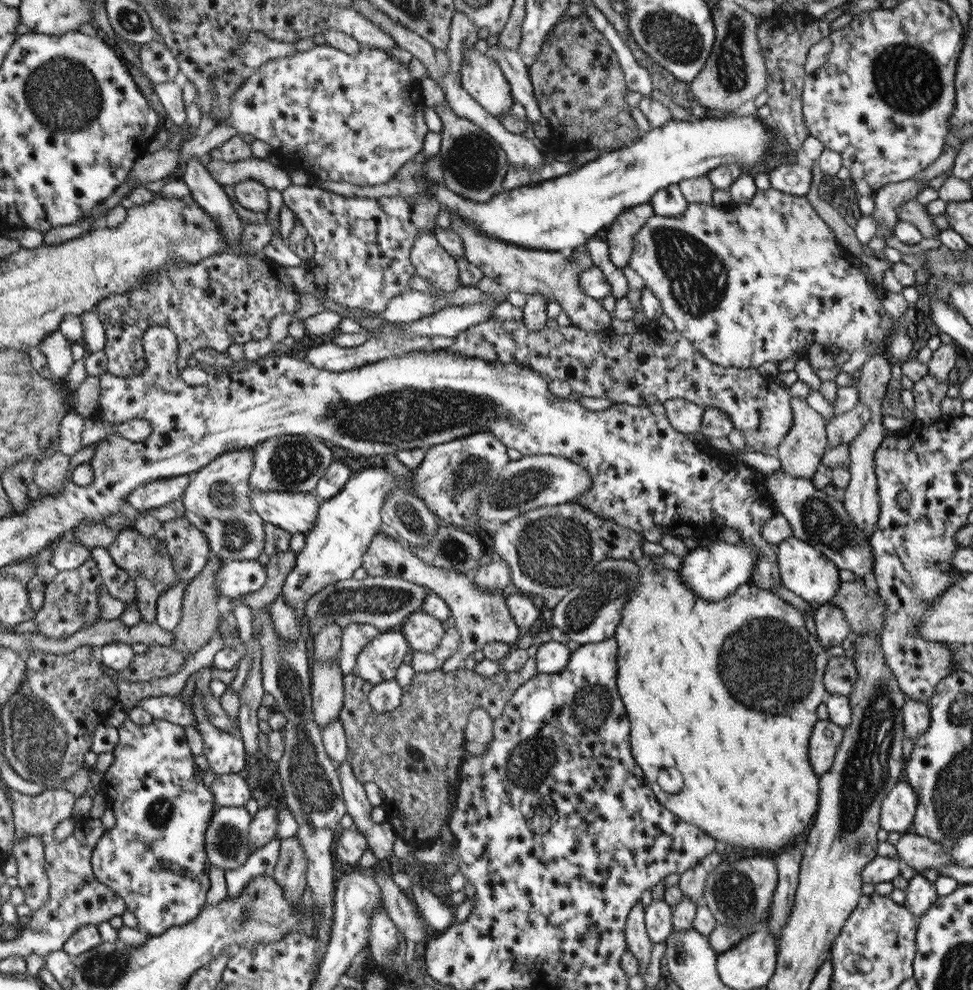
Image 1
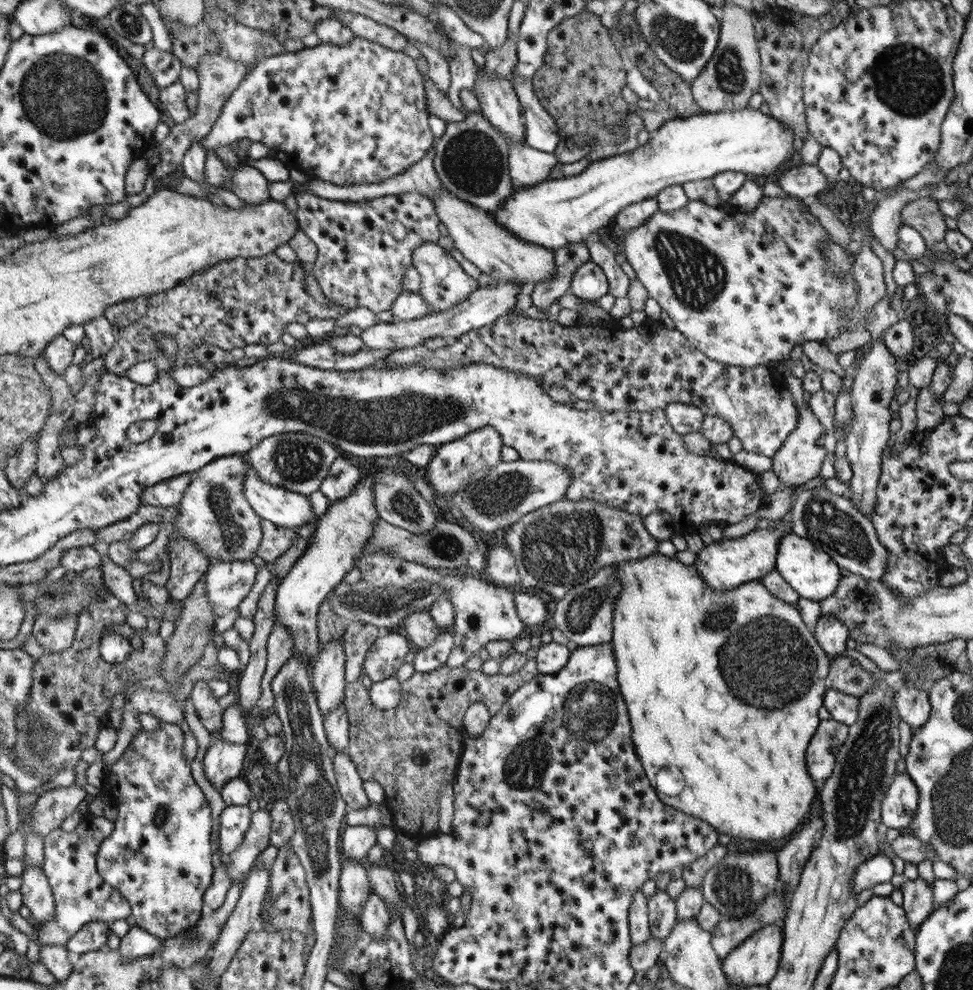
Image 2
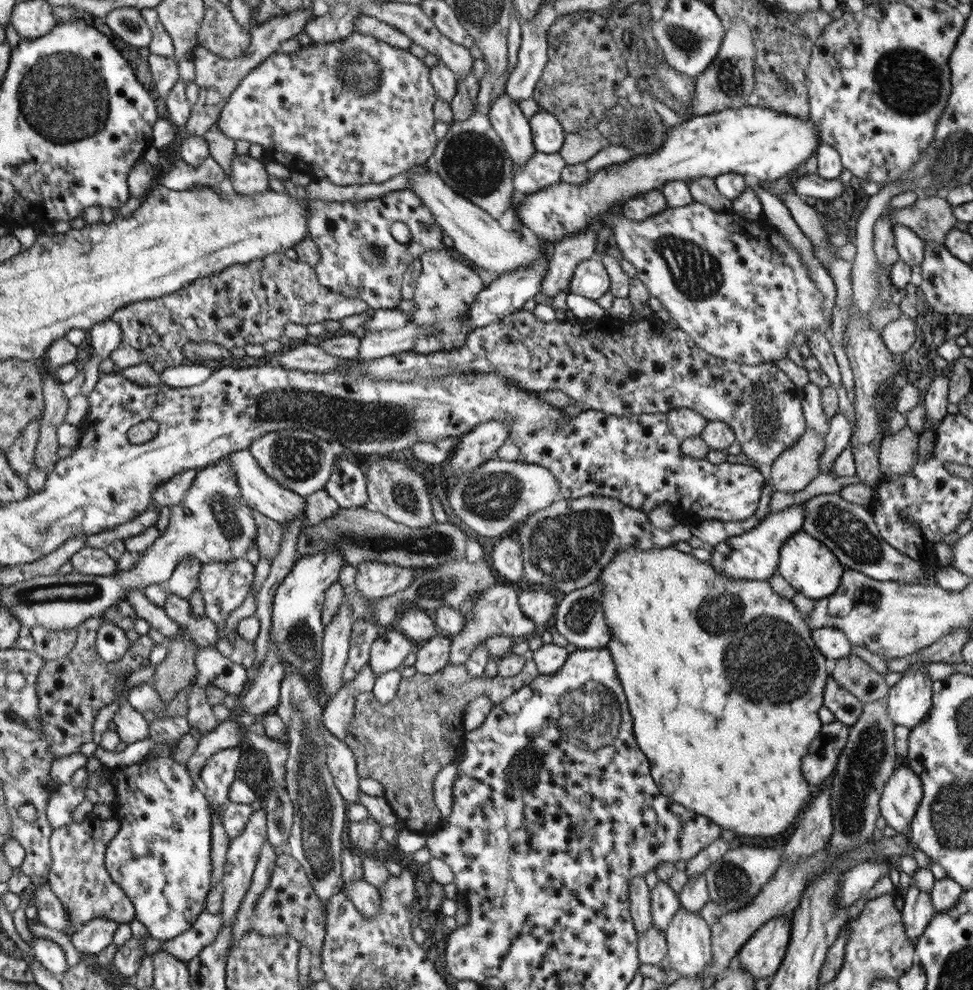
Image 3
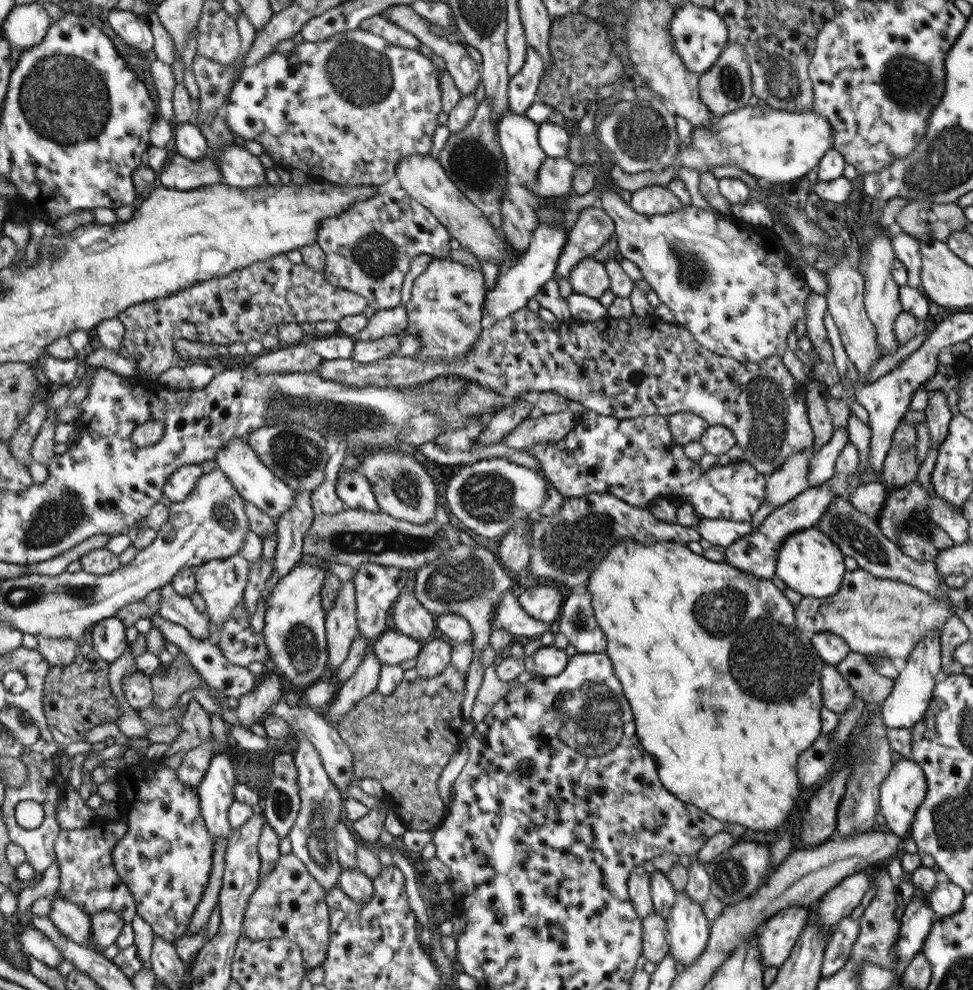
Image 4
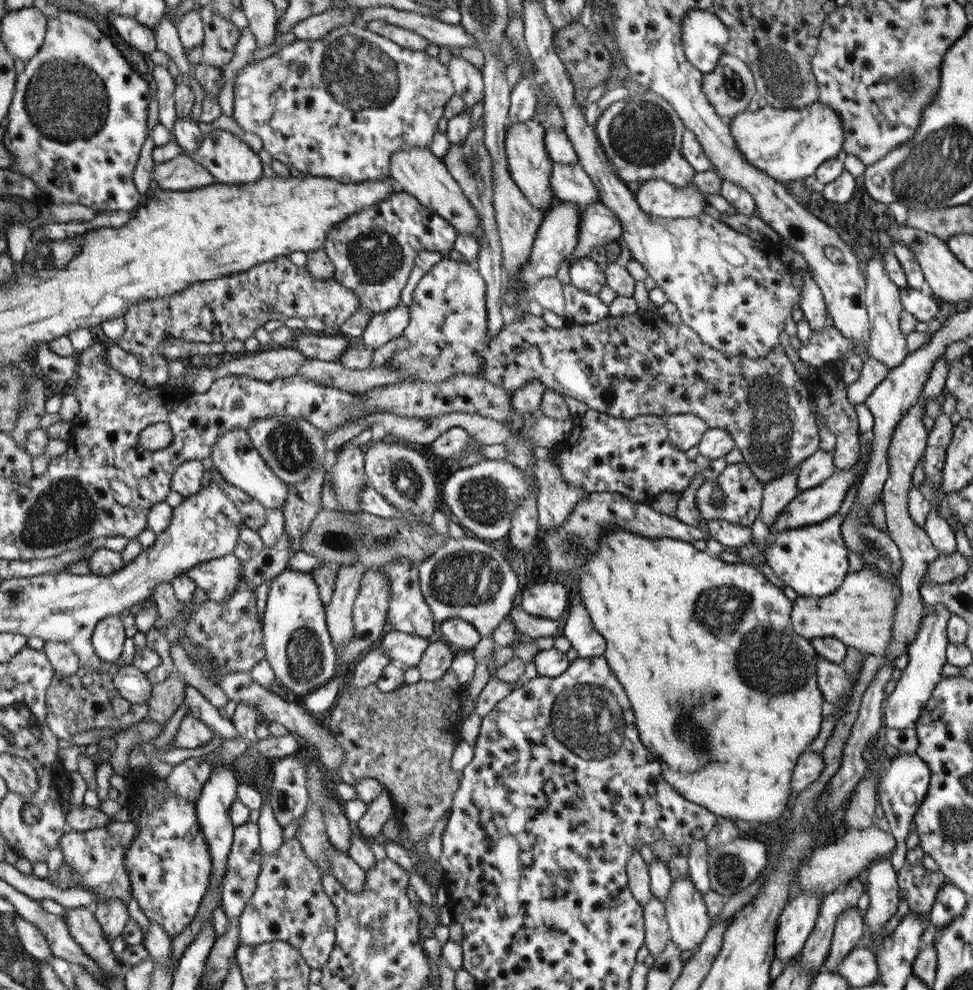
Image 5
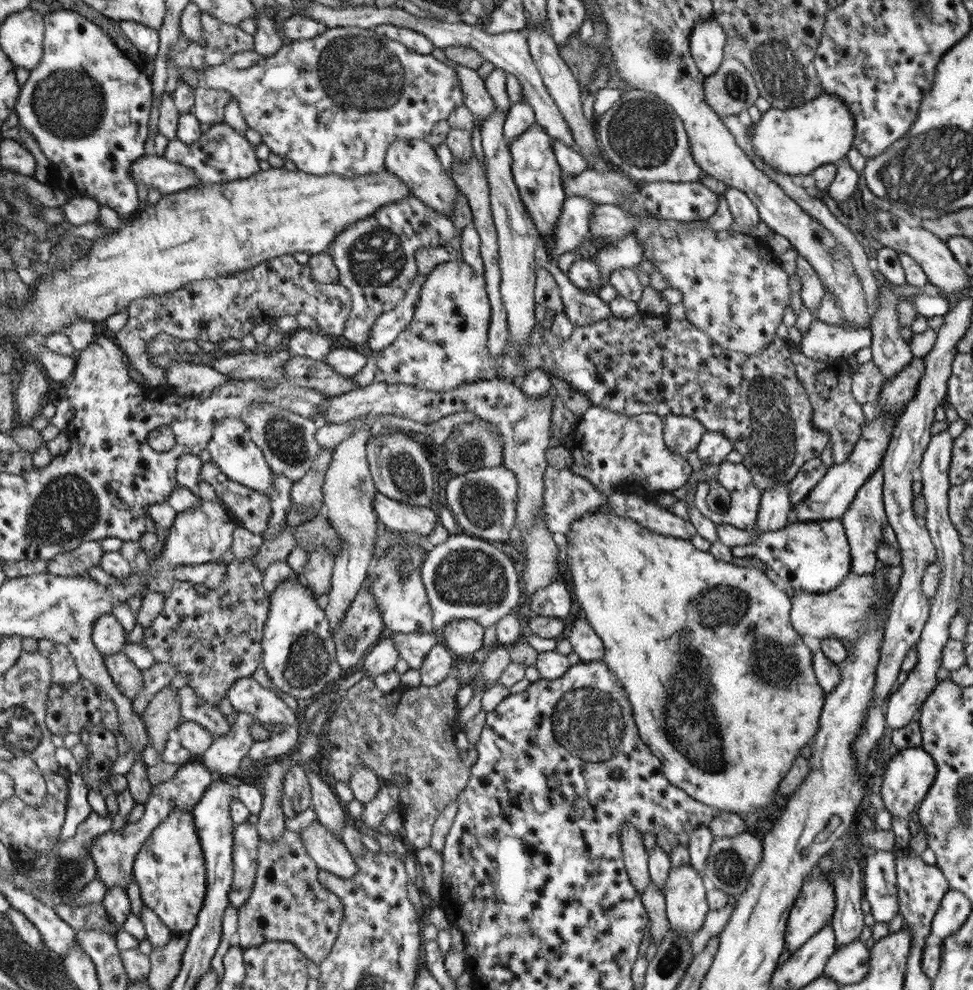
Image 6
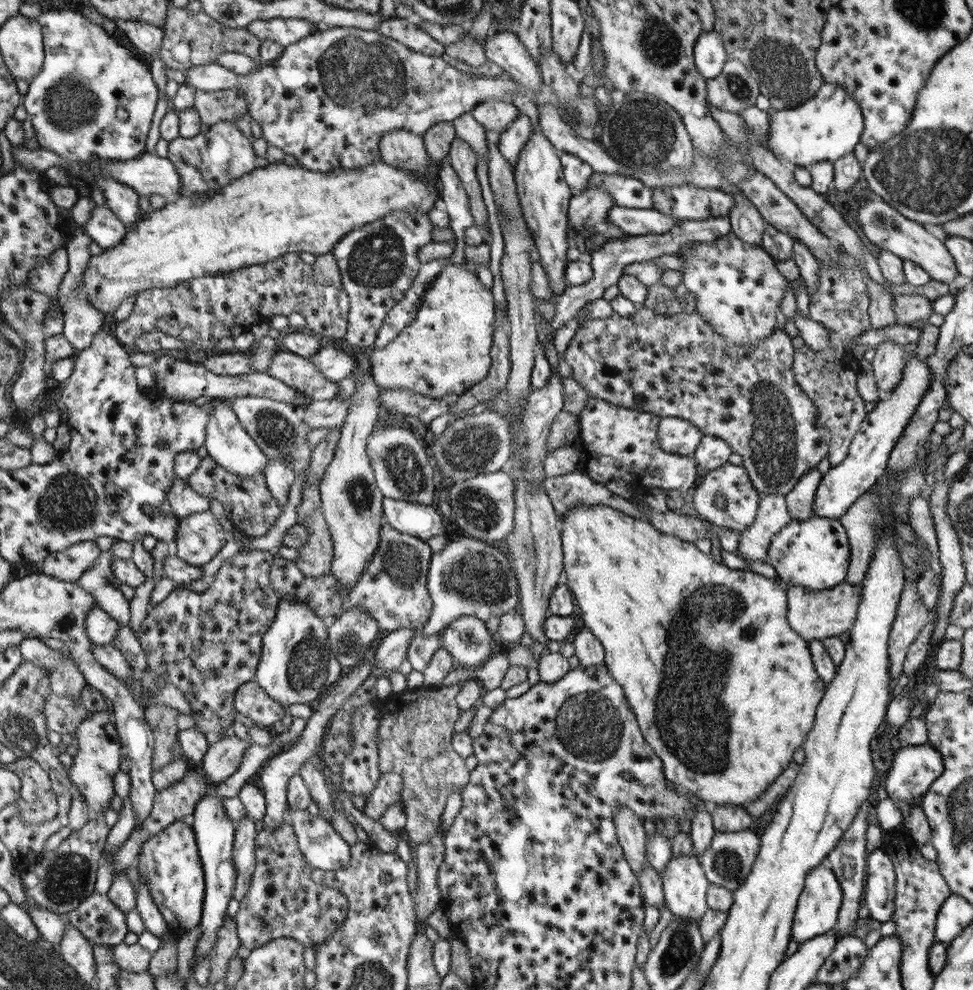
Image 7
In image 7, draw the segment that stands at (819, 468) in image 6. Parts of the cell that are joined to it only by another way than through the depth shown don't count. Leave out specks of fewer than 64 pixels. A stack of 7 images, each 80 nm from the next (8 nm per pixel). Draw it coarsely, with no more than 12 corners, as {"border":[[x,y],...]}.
{"border":[[812,467],[785,496],[793,520],[815,516],[813,502],[821,480]]}

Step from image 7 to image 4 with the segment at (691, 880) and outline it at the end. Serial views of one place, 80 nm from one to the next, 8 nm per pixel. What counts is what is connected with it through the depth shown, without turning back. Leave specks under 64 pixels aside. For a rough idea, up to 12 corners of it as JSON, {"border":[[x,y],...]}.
{"border":[[685,890],[666,917],[683,970],[704,952],[712,922]]}

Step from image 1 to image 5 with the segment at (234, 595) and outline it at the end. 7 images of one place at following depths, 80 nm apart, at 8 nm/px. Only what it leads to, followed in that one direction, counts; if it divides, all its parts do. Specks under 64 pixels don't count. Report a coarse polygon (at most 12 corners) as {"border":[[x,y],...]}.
{"border":[[234,553],[185,570],[214,602],[239,587]]}

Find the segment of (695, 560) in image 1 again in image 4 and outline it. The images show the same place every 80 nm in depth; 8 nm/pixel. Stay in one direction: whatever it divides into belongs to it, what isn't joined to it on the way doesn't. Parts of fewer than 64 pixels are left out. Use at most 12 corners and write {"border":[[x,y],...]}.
{"border":[[809,487],[770,511],[723,560],[758,578],[775,575],[778,549],[814,527],[837,496]]}

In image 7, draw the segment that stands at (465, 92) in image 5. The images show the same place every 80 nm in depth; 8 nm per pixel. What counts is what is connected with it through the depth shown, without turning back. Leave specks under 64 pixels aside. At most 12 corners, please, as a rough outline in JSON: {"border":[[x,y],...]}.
{"border":[[487,98],[470,113],[486,131],[501,134],[519,108]]}

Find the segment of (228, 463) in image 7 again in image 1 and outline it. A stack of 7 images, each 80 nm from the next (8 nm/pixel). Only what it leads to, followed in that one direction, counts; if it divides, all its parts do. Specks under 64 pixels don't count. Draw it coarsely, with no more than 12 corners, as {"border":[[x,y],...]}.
{"border":[[250,488],[264,522],[292,535],[317,524],[315,492],[290,494]]}

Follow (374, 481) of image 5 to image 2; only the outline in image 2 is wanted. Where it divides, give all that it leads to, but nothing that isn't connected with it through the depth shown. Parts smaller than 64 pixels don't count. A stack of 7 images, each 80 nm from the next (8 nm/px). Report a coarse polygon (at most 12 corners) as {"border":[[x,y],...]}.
{"border":[[376,472],[378,517],[414,534],[436,524],[403,473]]}

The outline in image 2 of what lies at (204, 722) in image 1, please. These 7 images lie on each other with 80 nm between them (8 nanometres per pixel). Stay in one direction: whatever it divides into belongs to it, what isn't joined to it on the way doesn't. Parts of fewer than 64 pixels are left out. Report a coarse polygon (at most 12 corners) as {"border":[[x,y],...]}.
{"border":[[211,733],[203,768],[220,792],[236,779],[247,745]]}

